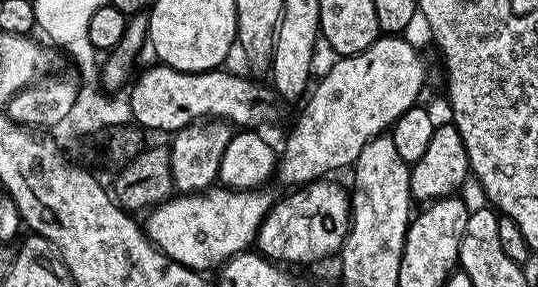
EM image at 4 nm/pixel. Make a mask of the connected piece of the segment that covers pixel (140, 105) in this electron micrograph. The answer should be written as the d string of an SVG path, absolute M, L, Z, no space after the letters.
M165 65L153 66L128 87L133 122L147 132L173 133L207 117L221 119L238 129L258 129L274 115L276 95L269 86L261 87L250 79L241 79L227 69L177 71Z

